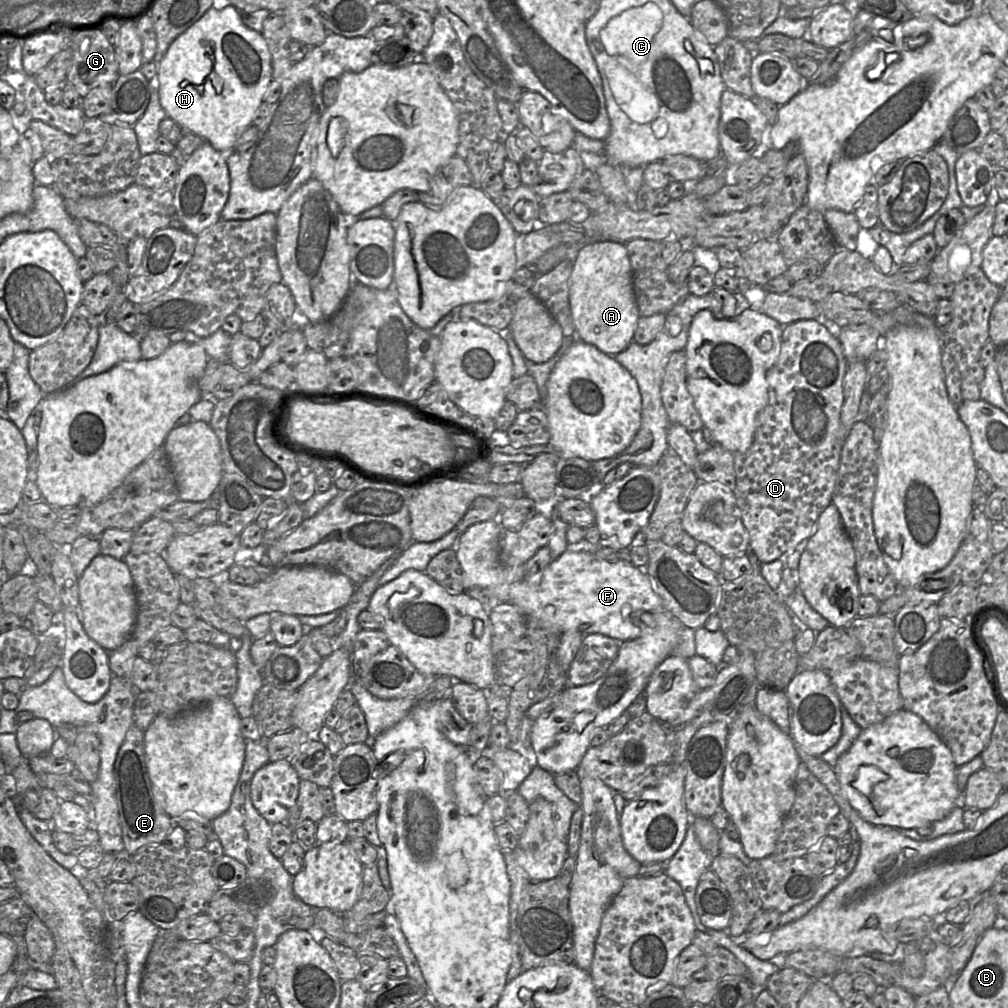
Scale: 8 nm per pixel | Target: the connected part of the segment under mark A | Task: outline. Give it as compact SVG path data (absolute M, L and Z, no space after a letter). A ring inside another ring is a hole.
M598 241L581 248L569 279L569 303L575 336L579 340L611 356L621 353L630 345L640 314L625 244Z

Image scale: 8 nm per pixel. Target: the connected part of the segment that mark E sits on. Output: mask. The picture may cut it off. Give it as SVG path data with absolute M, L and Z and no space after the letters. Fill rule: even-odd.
M135 724L129 727L114 763L116 800L125 852L129 857L146 845L163 843L174 825L153 792L145 762L144 732Z

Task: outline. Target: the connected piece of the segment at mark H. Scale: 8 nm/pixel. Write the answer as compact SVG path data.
M233 5L221 10L211 7L170 44L157 64L156 76L159 81L160 103L167 117L182 129L187 129L209 142L215 150L223 152L234 149L239 136L252 124L273 79L272 58L262 34L244 25L237 8Z

